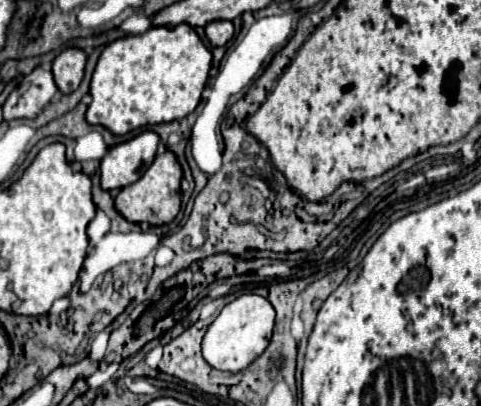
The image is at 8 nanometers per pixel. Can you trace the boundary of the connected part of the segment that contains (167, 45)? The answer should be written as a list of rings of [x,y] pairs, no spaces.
[[[180,23],[172,29],[164,25],[152,27],[142,35],[126,35],[122,39],[116,39],[102,51],[96,63],[90,83],[92,103],[88,105],[86,121],[90,125],[104,125],[114,135],[126,135],[132,129],[182,119],[184,115],[192,113],[198,107],[202,91],[208,81],[210,67],[212,67],[212,53],[188,23]]]

